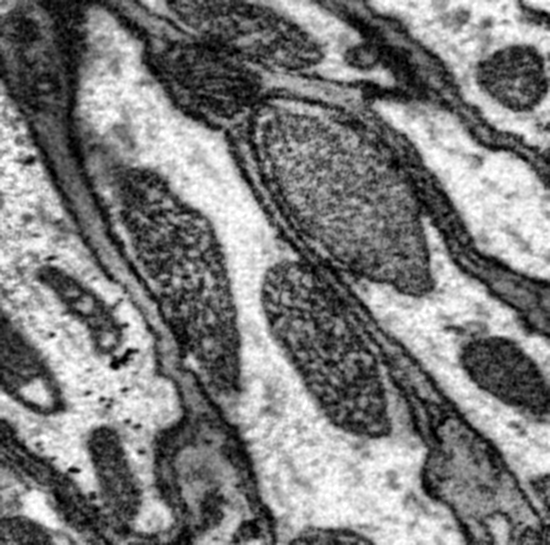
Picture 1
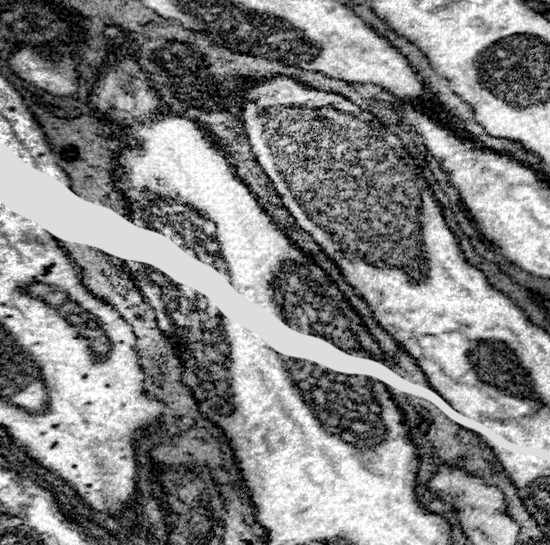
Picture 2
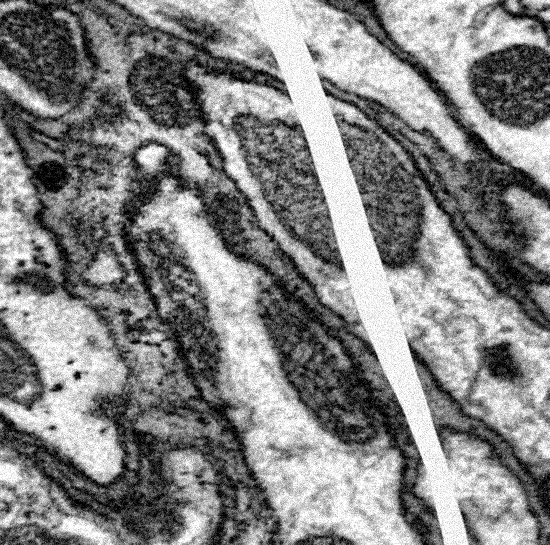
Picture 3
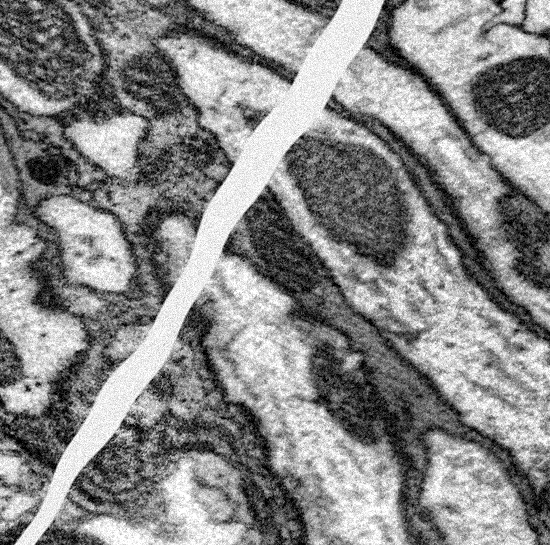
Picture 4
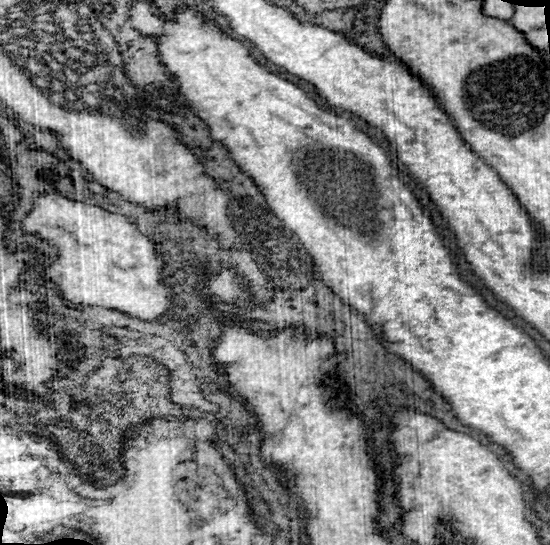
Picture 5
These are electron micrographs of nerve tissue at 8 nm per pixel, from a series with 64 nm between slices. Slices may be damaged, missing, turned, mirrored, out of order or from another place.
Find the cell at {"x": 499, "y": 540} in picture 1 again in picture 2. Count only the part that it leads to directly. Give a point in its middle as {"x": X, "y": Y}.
{"x": 481, "y": 510}

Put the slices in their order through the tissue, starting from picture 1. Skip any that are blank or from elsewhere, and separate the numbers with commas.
1, 2, 3, 4, 5

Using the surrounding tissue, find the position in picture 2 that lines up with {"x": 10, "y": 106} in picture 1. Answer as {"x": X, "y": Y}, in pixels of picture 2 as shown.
{"x": 16, "y": 93}

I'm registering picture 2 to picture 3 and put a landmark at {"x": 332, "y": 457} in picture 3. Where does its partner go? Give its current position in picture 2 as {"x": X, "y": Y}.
{"x": 334, "y": 463}

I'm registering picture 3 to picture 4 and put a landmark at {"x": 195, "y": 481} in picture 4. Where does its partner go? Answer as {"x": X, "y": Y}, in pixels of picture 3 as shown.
{"x": 175, "y": 474}

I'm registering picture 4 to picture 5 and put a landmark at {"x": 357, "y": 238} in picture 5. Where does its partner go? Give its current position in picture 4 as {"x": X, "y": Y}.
{"x": 368, "y": 245}

